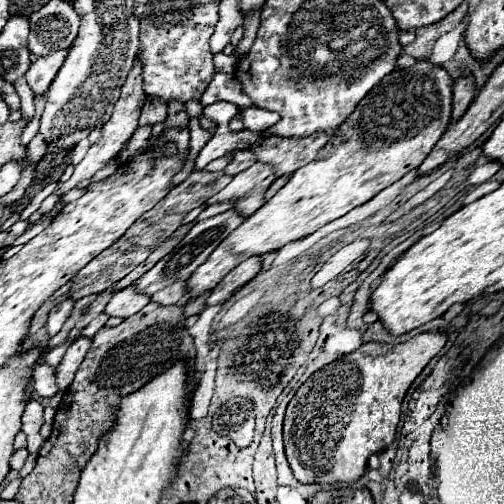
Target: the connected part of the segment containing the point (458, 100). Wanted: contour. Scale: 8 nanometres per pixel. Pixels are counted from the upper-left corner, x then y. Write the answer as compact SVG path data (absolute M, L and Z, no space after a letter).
M463 76L453 86L453 114L451 122L457 122L469 108L469 104L475 98L475 84L471 76Z

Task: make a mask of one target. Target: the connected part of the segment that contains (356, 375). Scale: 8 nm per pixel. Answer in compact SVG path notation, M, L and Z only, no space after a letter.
M423 332L403 344L367 342L367 344L361 344L355 352L327 364L325 368L309 376L307 382L301 384L301 388L291 398L285 414L285 424L283 424L285 454L295 478L301 484L357 482L367 468L369 456L383 452L395 440L397 424L401 418L401 402L409 386L423 372L429 360L441 352L445 342L447 338L439 332L437 334Z

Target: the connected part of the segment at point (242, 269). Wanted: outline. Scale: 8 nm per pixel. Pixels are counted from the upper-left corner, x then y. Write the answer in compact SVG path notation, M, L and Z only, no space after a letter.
M251 256L249 260L241 262L239 266L235 266L223 280L221 284L209 294L207 298L207 306L213 304L225 304L241 286L245 286L247 282L251 282L257 272L261 270L261 258L259 256Z

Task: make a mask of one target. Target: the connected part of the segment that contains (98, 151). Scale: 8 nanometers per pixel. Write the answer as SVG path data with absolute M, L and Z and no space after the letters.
M137 54L137 58L135 58L135 62L133 62L133 68L131 68L131 72L129 72L129 76L127 76L127 80L125 80L125 84L123 84L123 88L121 88L121 96L119 96L119 100L117 100L117 104L115 104L115 108L113 108L113 116L111 116L111 120L101 128L101 138L99 138L99 142L95 142L91 148L89 148L89 152L85 154L85 158L83 158L83 162L81 164L77 164L75 166L75 172L73 172L73 176L71 176L71 180L67 180L67 182L63 182L63 184L59 184L59 190L61 190L61 194L63 192L67 192L67 190L71 190L71 188L75 188L81 180L87 180L87 178L91 178L97 170L101 170L109 160L113 160L119 152L121 152L121 148L123 148L123 144L133 136L133 132L137 130L137 122L139 122L139 112L141 112L141 106L143 106L143 102L145 102L145 92L143 92L143 70L139 68L139 54Z

